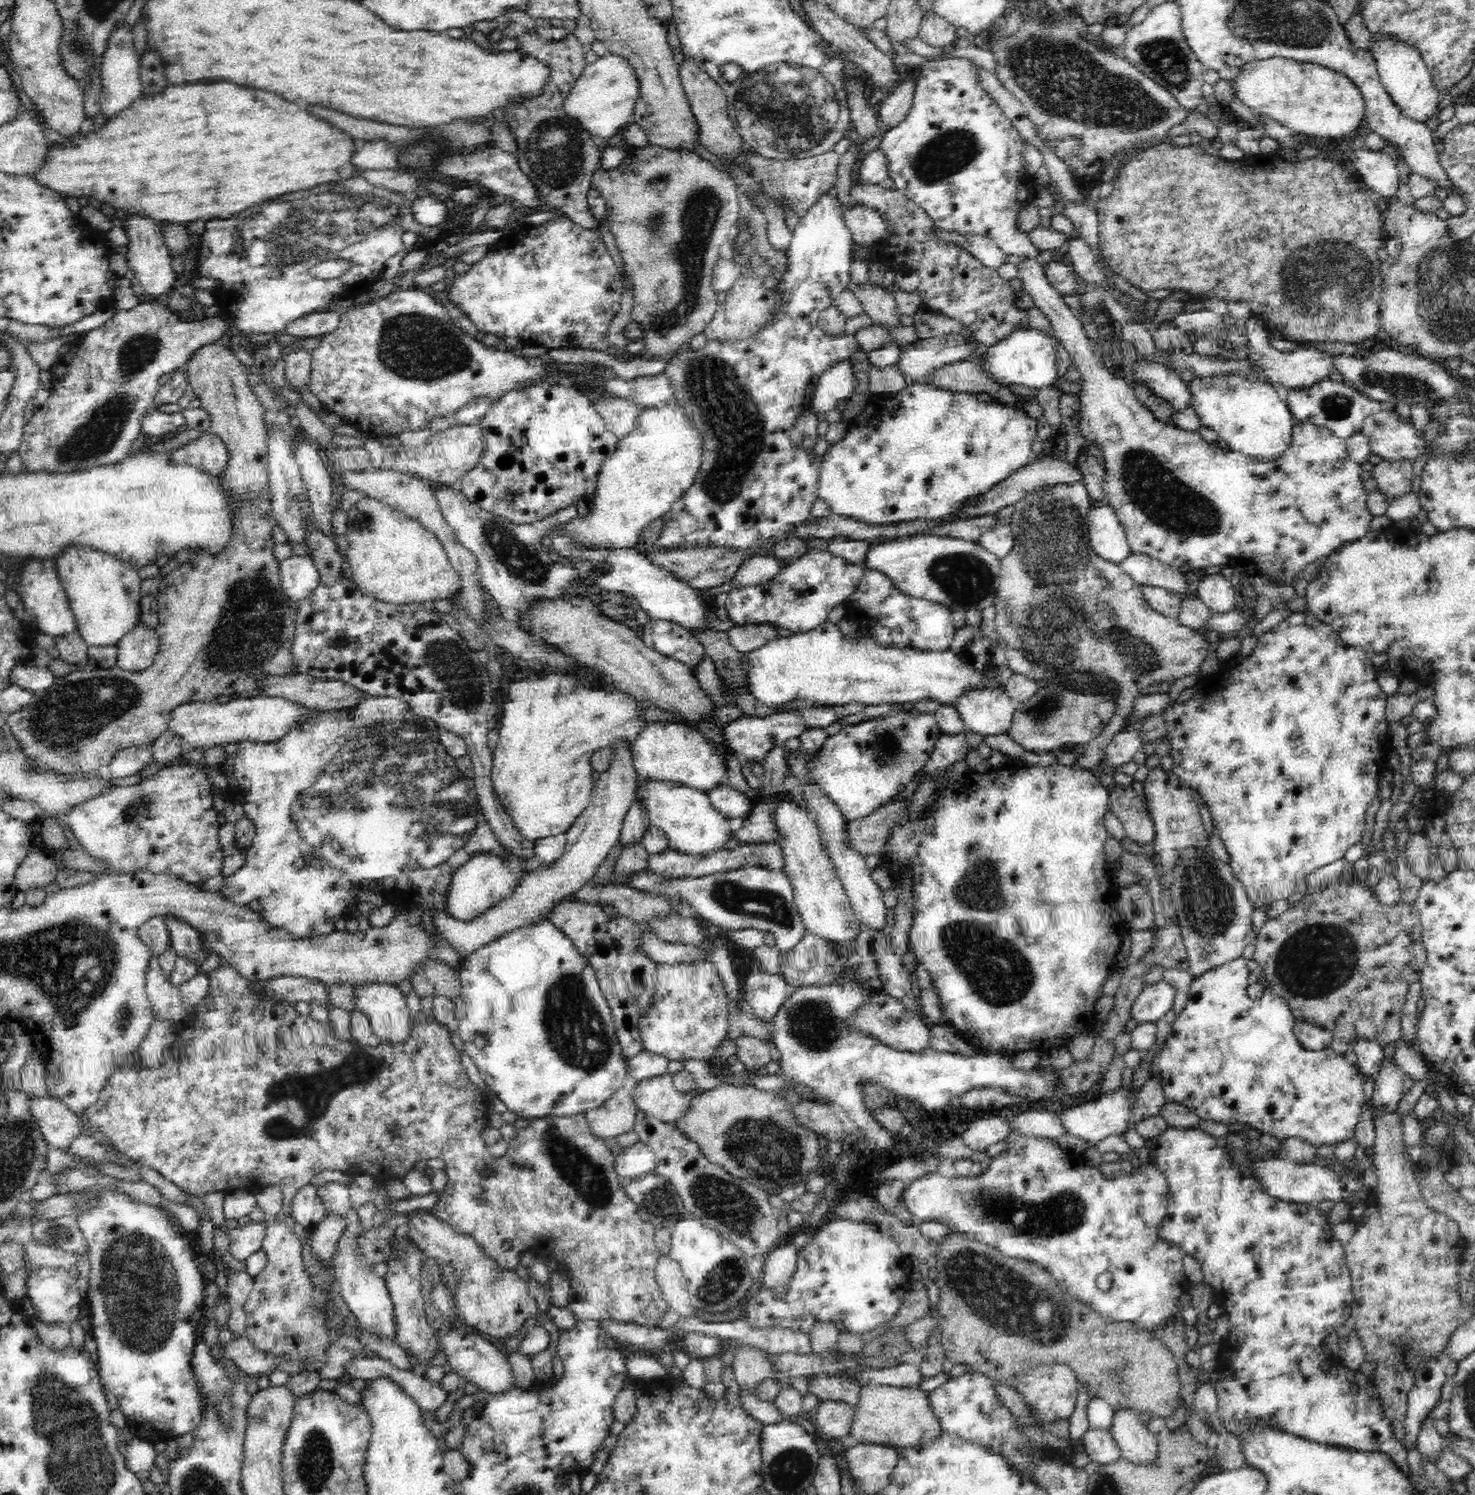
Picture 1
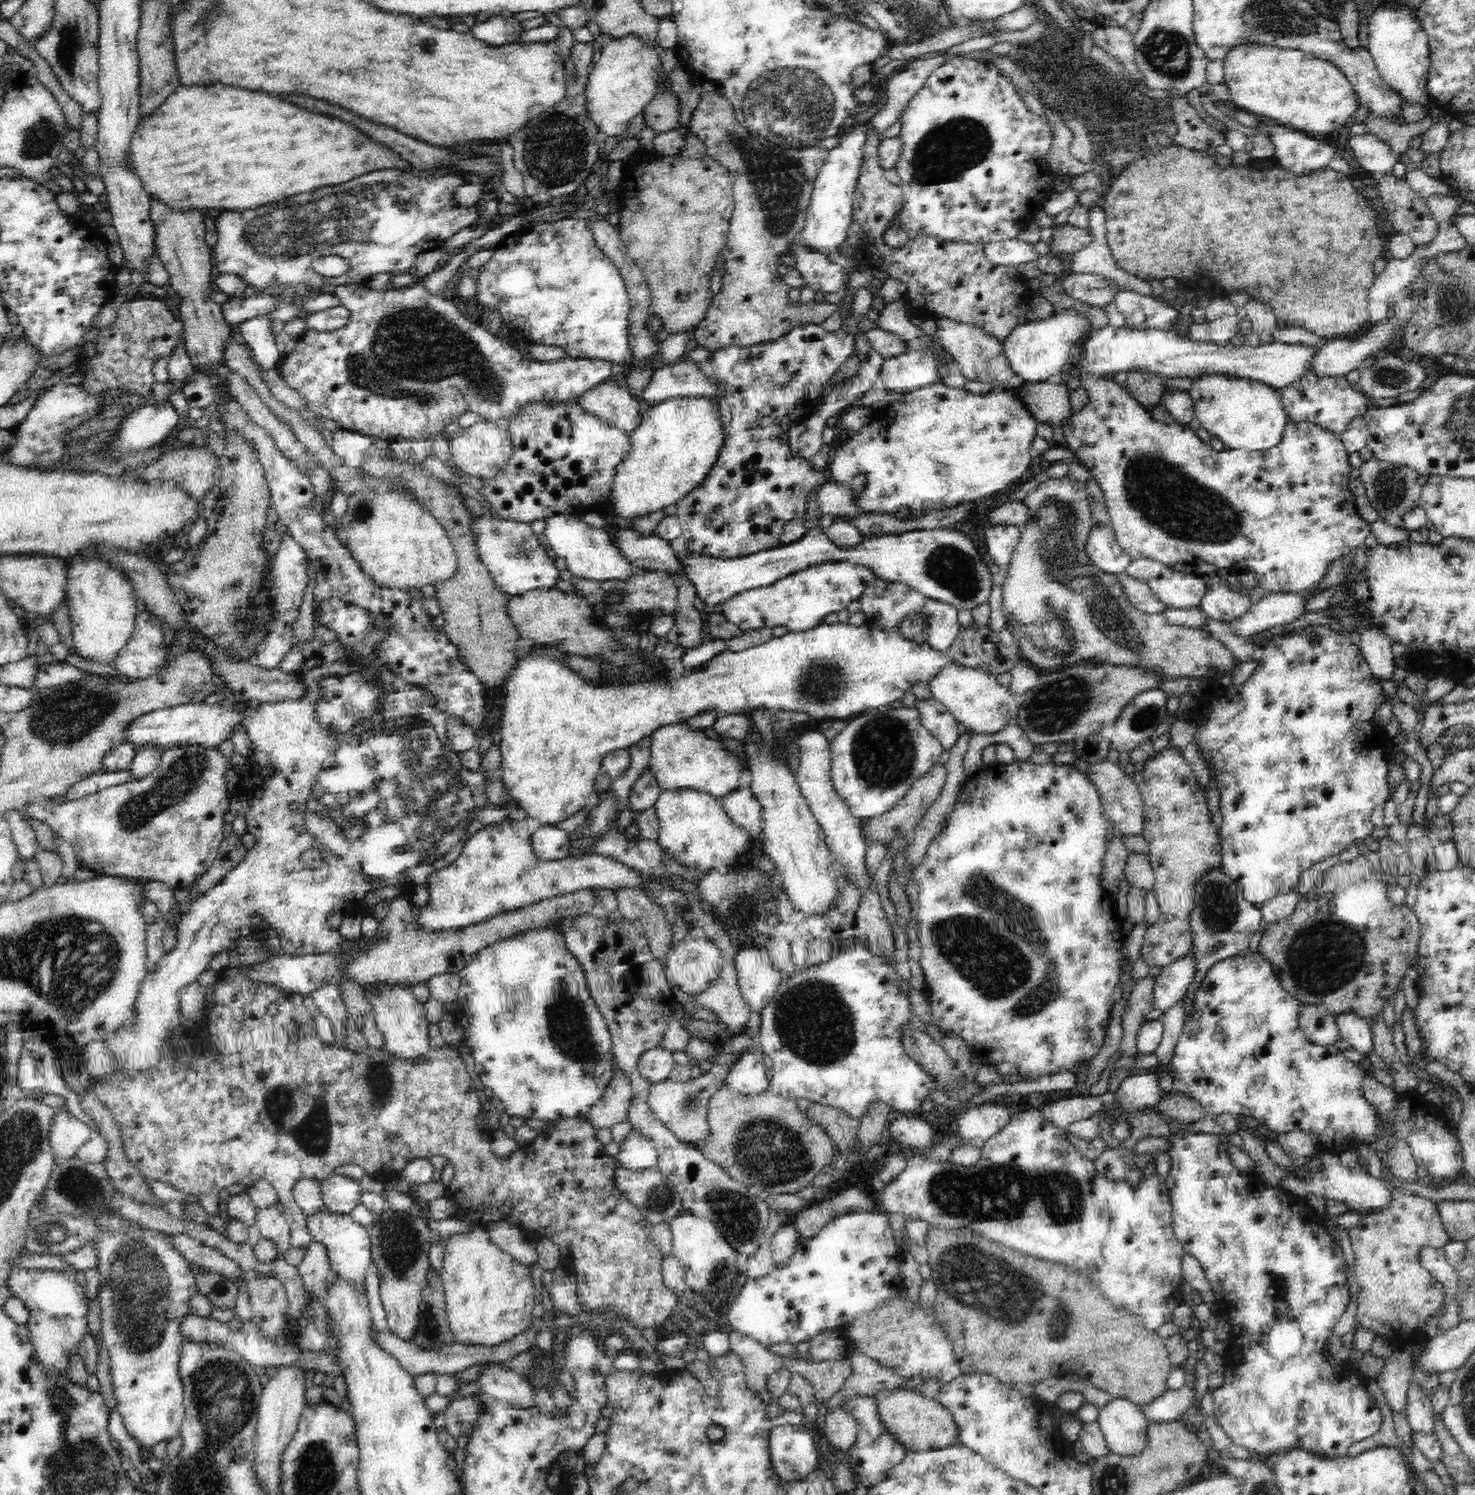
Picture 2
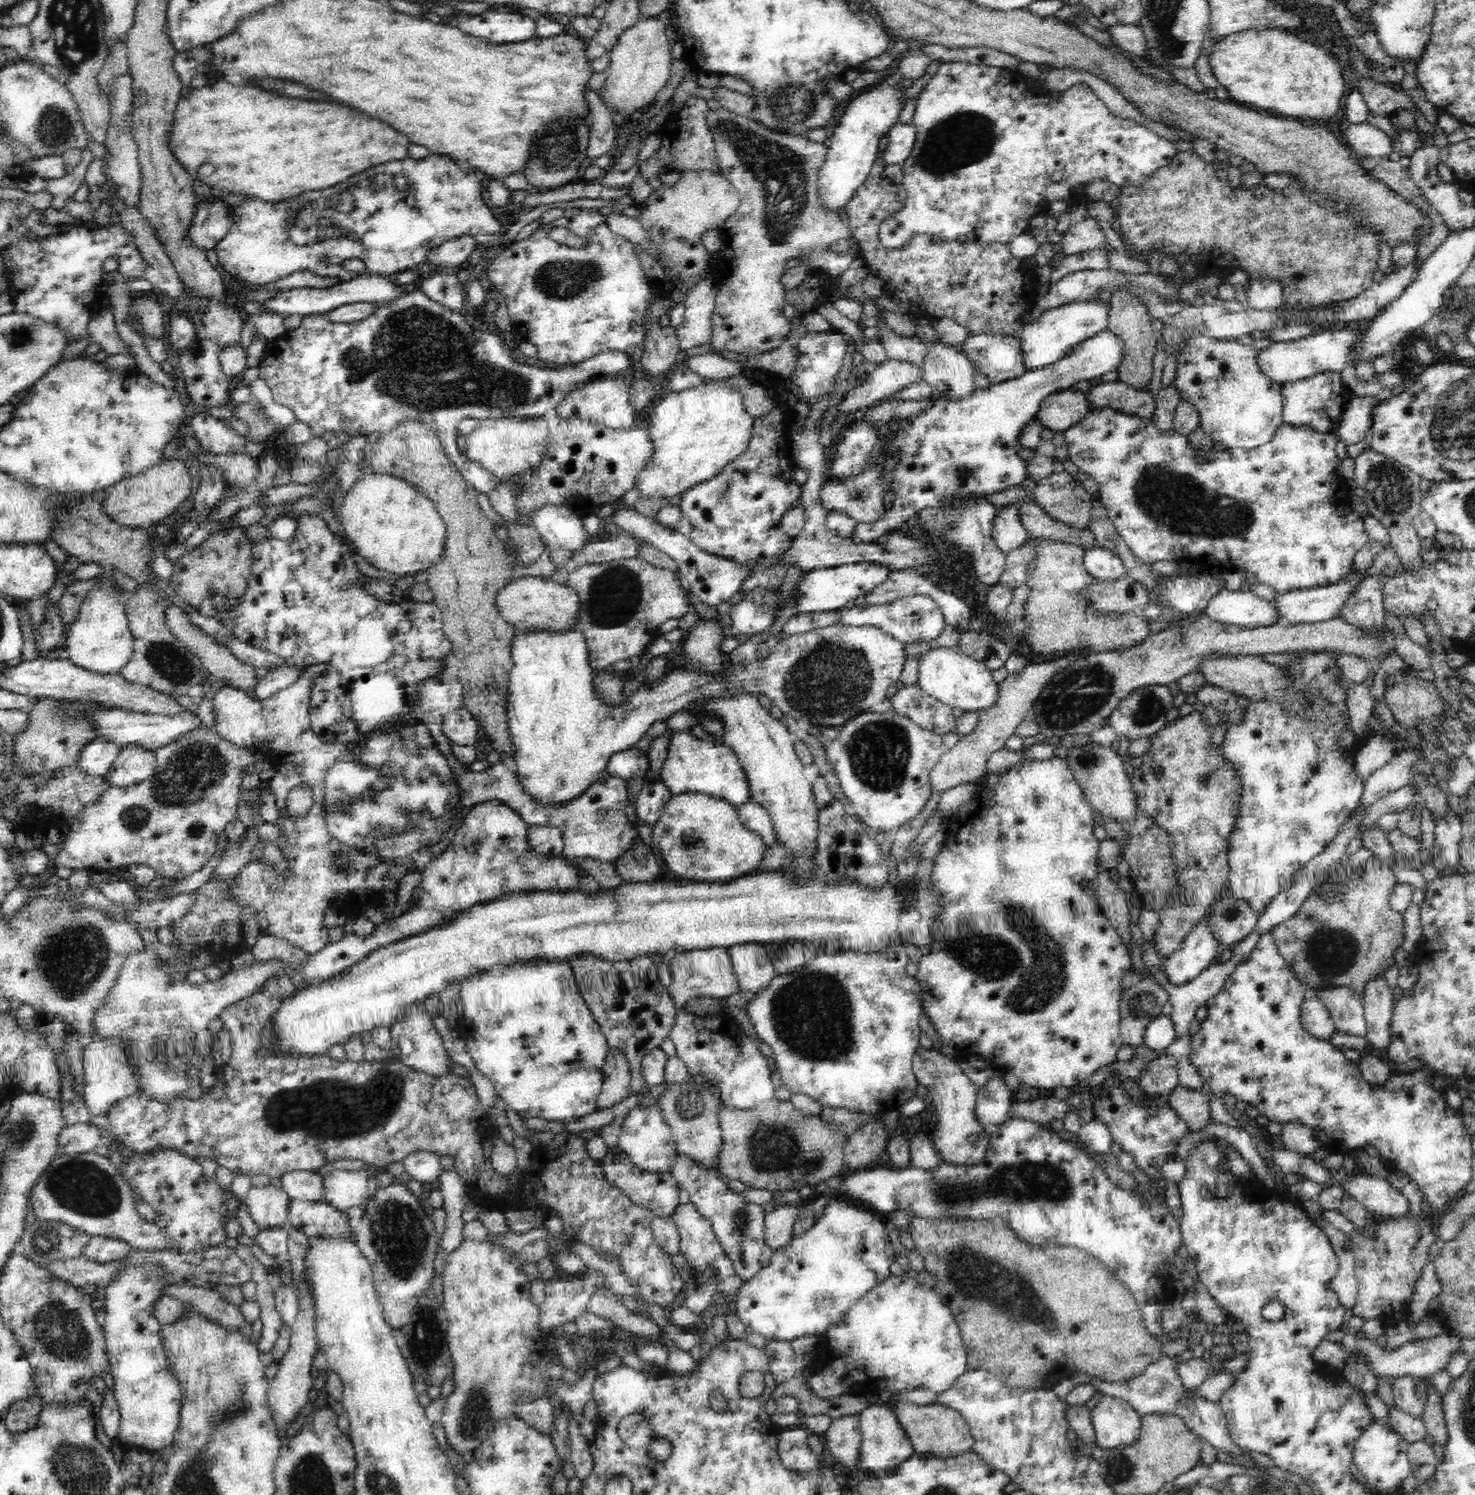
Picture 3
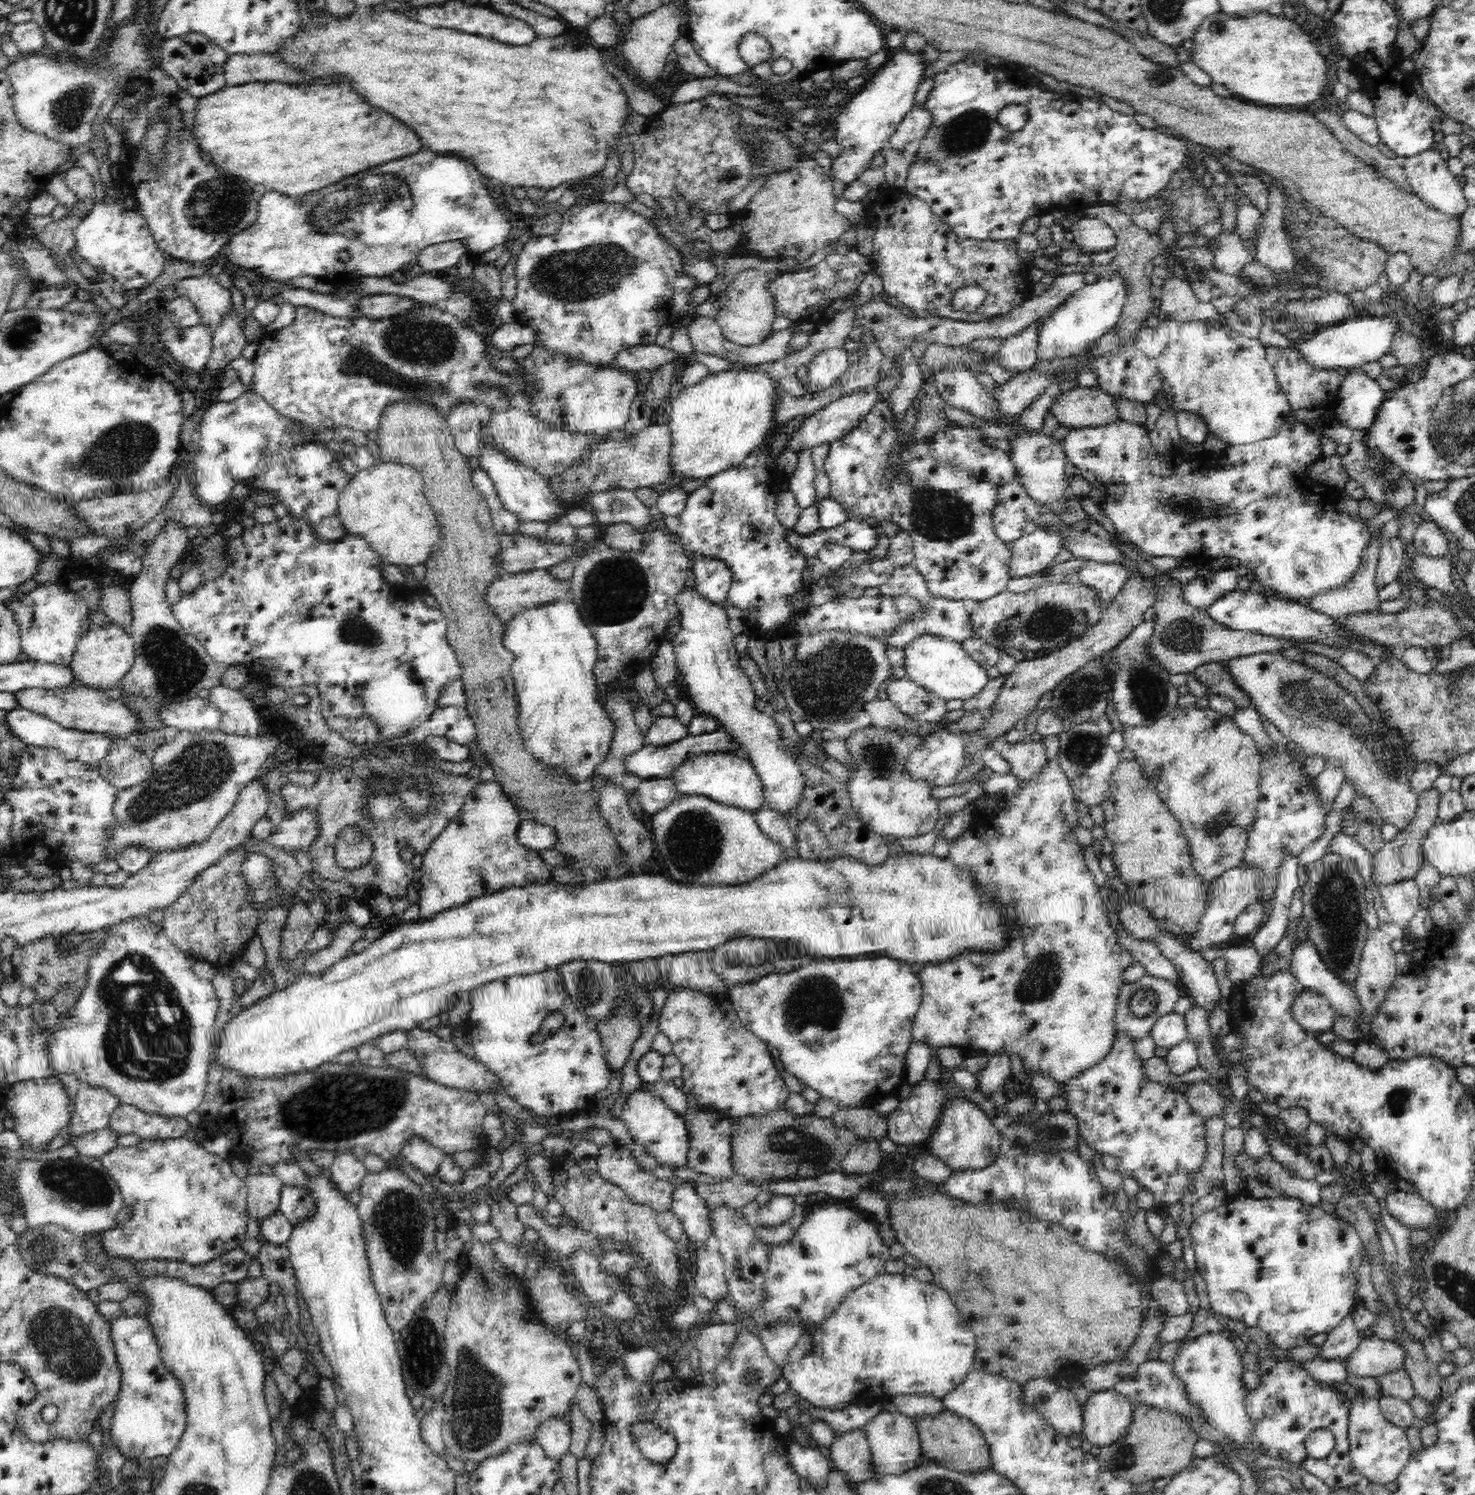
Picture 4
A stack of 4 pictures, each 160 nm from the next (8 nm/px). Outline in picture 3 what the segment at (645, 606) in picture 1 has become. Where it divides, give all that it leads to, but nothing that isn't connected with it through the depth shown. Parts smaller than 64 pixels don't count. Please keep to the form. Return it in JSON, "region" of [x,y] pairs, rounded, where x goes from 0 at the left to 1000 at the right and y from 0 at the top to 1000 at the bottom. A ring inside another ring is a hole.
{"region":[[[369,338],[359,346],[374,368],[387,368],[389,371],[399,363],[395,346],[384,338]]]}

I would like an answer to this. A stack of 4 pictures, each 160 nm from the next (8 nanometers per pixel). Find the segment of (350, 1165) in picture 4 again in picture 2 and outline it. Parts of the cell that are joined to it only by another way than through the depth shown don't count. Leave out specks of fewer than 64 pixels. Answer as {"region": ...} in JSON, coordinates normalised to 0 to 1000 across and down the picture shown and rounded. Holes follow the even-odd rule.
{"region":[[[226,784],[223,785],[222,789],[218,789],[218,797],[221,809],[226,812],[237,813],[239,809],[243,806],[243,804],[246,799],[245,793],[243,789],[228,786]]]}

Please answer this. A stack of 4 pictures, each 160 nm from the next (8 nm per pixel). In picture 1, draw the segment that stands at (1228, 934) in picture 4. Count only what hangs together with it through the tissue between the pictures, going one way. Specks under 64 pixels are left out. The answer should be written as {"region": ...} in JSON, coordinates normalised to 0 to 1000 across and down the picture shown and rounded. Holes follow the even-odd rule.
{"region":[[[786,654],[776,659],[767,673],[767,680],[774,684],[784,684],[795,674],[797,660]]]}

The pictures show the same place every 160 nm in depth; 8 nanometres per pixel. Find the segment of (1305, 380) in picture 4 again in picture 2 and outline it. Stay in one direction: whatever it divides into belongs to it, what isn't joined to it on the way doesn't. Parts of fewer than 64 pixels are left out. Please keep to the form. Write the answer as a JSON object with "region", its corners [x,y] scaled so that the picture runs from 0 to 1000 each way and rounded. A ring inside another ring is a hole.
{"region":[[[887,248],[879,256],[868,261],[869,272],[875,282],[890,282],[904,290],[913,287],[919,278],[925,278],[930,268],[923,263],[920,258],[915,258],[912,252],[896,252]]]}

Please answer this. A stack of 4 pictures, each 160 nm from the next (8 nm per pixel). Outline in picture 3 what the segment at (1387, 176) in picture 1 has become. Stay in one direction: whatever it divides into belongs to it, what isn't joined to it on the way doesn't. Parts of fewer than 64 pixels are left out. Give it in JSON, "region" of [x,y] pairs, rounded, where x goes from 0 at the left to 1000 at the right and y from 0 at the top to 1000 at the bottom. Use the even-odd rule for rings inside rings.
{"region":[[[927,82],[921,84],[915,83],[913,91],[914,98],[926,106],[942,106],[942,103],[945,102],[941,90]]]}

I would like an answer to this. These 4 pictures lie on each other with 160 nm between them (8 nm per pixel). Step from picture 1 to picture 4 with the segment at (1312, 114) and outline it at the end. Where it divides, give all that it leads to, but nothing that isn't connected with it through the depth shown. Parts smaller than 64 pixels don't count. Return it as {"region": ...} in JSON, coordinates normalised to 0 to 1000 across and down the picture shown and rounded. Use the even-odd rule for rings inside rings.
{"region":[[[826,7],[812,17],[808,25],[808,39],[824,56],[829,56],[835,63],[852,70],[861,72],[875,71],[884,72],[888,68],[896,66],[899,58],[899,41],[897,36],[894,36],[892,31],[887,27],[887,23],[876,13],[856,8],[847,11],[834,11]]]}

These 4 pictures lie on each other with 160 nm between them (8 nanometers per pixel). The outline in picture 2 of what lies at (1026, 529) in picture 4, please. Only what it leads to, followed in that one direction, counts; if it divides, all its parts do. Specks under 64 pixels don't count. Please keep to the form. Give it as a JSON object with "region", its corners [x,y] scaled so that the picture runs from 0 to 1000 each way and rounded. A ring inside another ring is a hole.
{"region":[[[673,351],[668,353],[669,369],[675,379],[684,377],[687,367],[692,360],[692,353],[689,351]]]}

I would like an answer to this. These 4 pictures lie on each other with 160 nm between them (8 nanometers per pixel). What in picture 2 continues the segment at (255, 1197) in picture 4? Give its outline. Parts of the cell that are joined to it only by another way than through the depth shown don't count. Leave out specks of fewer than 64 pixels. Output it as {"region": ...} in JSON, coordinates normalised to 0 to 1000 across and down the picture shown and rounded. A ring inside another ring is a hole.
{"region":[[[188,807],[174,809],[173,819],[177,827],[184,829],[190,835],[190,837],[197,835],[197,820]]]}

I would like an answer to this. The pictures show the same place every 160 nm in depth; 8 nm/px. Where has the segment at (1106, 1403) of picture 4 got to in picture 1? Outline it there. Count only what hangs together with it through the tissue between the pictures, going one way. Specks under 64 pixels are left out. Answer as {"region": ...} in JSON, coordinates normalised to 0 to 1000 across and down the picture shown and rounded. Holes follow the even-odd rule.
{"region":[[[756,942],[755,946],[753,959],[757,965],[760,971],[760,975],[770,980],[780,980],[784,975],[784,960],[780,959],[778,953],[773,949],[773,945],[769,942]]]}

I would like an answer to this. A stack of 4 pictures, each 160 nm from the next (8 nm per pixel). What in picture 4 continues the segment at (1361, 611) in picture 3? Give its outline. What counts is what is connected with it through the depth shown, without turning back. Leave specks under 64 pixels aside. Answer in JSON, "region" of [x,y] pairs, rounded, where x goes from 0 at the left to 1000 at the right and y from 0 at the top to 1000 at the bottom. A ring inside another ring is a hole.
{"region":[[[949,360],[942,361],[941,363],[937,365],[934,377],[933,387],[932,387],[933,396],[935,393],[946,389],[949,381],[951,381],[952,371],[953,371],[953,367],[951,367],[951,361]]]}

